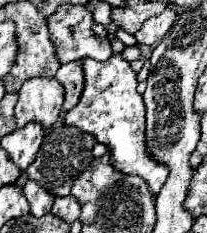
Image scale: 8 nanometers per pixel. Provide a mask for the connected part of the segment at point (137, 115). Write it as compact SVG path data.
M111 55L107 61L95 61L91 57L79 61L85 73L85 87L79 103L67 113L65 125L75 125L95 135L97 141L109 147L111 163L115 165L115 169L143 177L151 193L157 195L169 171L165 165L155 163L145 153L145 105L143 97L135 91L137 87L135 71L121 55Z

